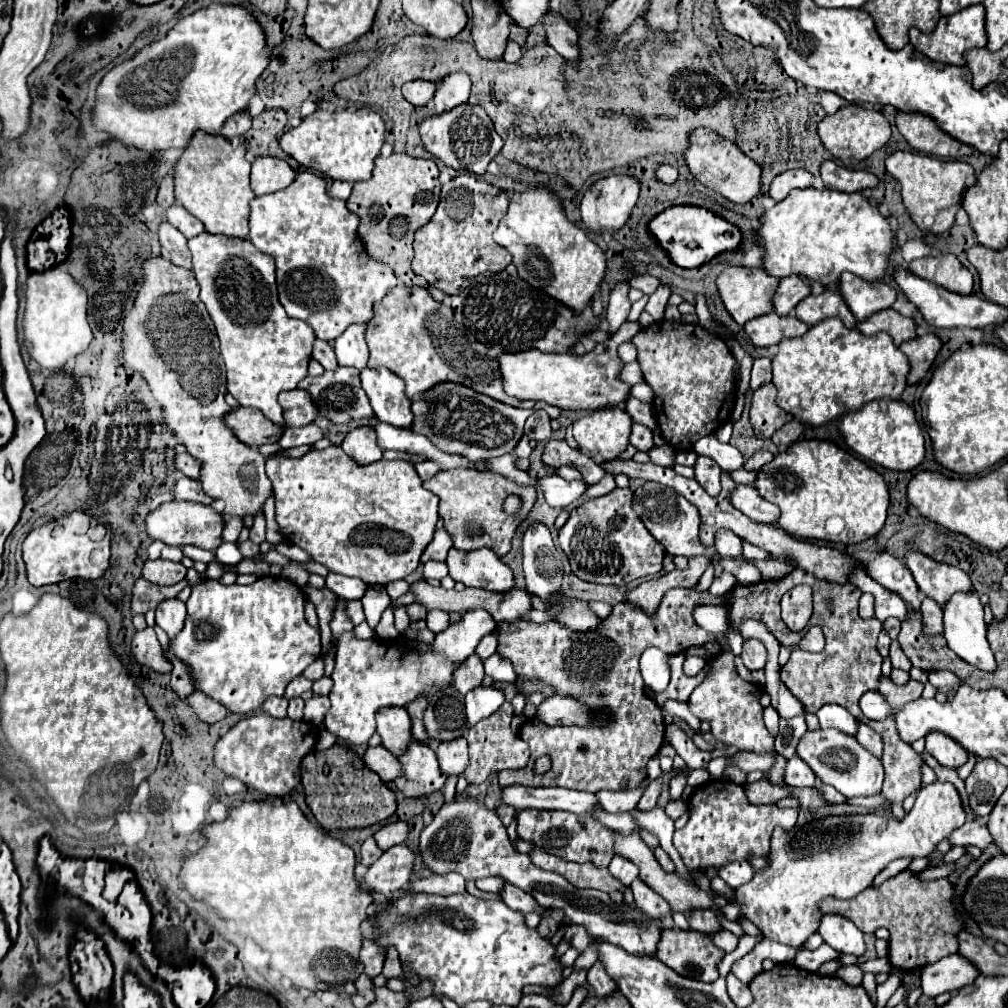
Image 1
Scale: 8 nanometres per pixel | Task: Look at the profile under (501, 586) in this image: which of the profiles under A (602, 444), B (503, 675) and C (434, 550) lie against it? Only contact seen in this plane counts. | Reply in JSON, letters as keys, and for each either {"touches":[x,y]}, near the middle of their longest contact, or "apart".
{"A":"apart","B":"apart","C":{"touches":[447,554]}}

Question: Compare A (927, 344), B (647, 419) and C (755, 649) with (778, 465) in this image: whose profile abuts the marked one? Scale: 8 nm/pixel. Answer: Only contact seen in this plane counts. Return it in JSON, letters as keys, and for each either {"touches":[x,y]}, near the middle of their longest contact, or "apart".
{"A":"apart","B":"apart","C":"apart"}

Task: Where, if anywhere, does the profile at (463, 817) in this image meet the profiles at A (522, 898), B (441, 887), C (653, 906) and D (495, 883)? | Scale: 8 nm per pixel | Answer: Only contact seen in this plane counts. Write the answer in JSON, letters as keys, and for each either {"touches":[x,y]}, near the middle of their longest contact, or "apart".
{"A":{"touches":[526,892]},"B":{"touches":[448,873]},"C":{"touches":[644,912]},"D":{"touches":[491,876]}}

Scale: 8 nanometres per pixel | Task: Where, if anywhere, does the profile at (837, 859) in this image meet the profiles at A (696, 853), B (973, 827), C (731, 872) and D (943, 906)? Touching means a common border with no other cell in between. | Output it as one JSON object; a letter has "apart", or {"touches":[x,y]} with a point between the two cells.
{"A":{"touches":[772,833]},"B":{"touches":[957,828]},"C":{"touches":[746,881]},"D":{"touches":[841,899]}}

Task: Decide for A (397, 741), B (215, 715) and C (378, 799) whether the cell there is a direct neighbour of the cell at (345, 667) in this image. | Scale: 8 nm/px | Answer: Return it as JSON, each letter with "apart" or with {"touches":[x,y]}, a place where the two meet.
{"A":{"touches":[385,707]},"B":"apart","C":{"touches":[345,743]}}

